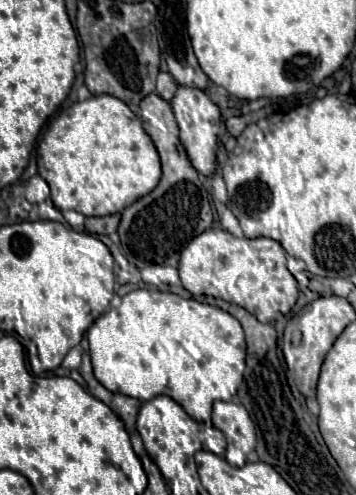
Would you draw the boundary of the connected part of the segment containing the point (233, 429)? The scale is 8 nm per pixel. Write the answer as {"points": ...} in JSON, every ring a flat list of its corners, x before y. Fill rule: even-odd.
{"points":[[215,402,213,424,225,434,225,460,231,466,243,466,247,454,255,450,255,426,247,410,237,402]]}

